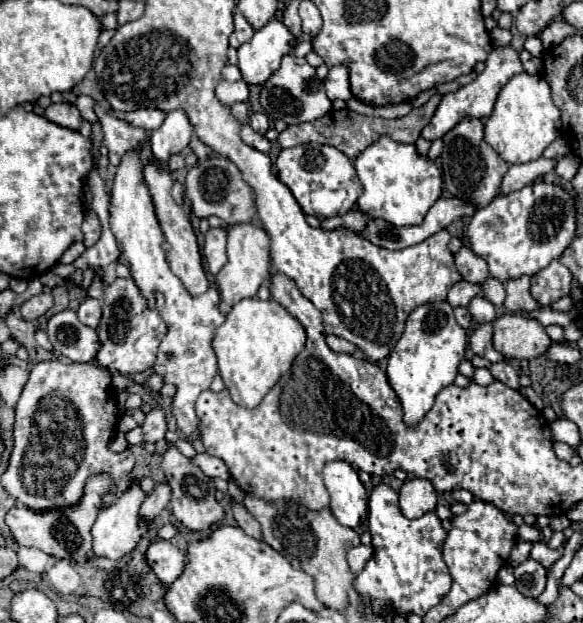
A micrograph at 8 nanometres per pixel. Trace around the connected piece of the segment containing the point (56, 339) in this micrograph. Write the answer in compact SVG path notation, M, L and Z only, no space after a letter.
M65 309L49 319L47 335L53 349L73 363L87 363L97 355L97 331L85 327L71 309Z

